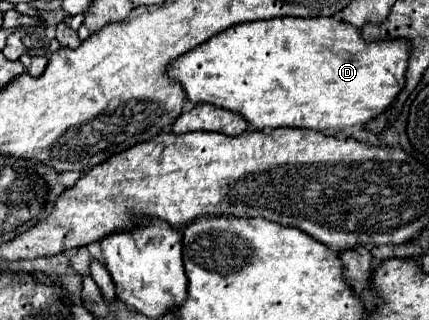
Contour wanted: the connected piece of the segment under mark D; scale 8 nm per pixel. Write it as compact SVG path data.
M273 17L239 23L175 59L173 65L169 65L169 73L183 85L191 103L211 103L237 111L259 131L265 127L305 127L323 131L365 125L385 113L403 91L411 43L405 39L365 43L361 31L357 31L359 29L337 17Z

